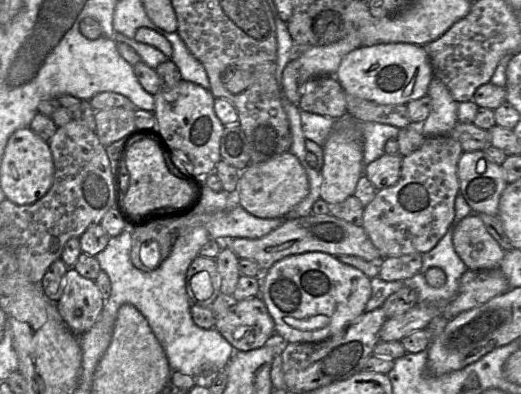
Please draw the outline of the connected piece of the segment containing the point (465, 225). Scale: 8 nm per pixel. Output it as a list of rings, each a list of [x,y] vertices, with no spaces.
[[[477,214],[460,220],[453,231],[453,246],[471,270],[489,270],[500,267],[505,250],[492,237]]]

